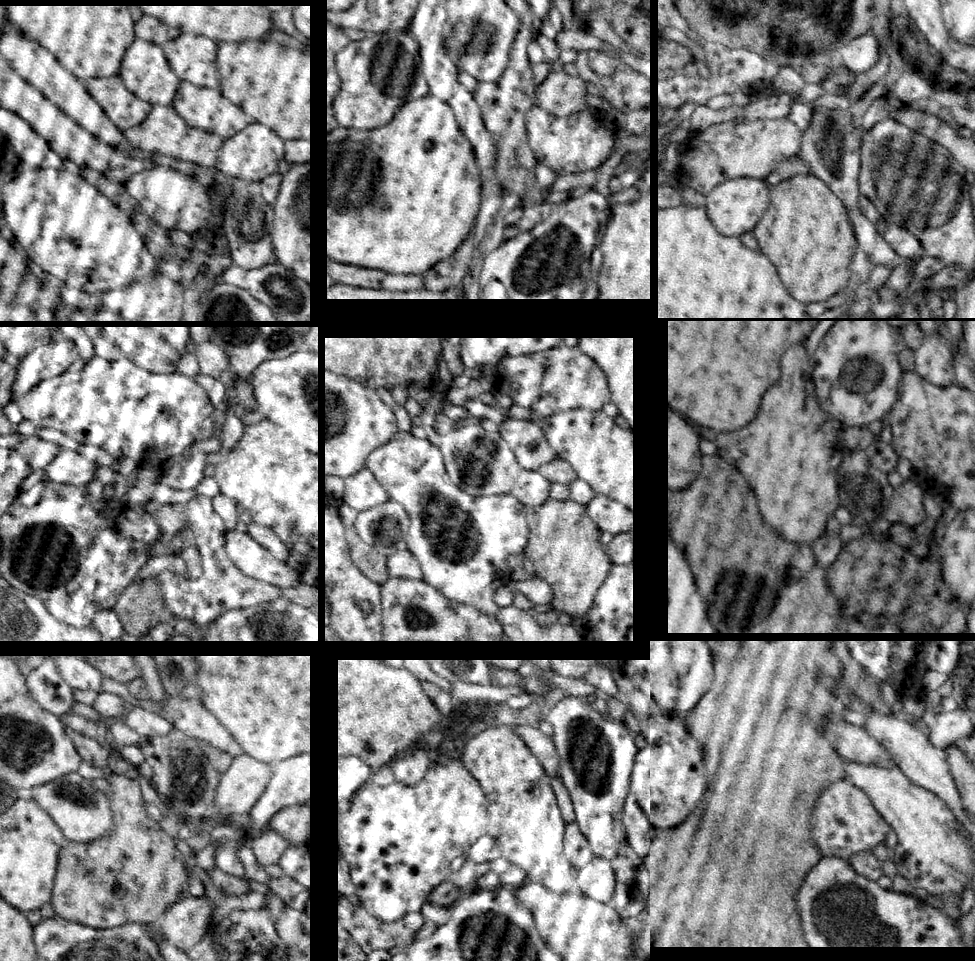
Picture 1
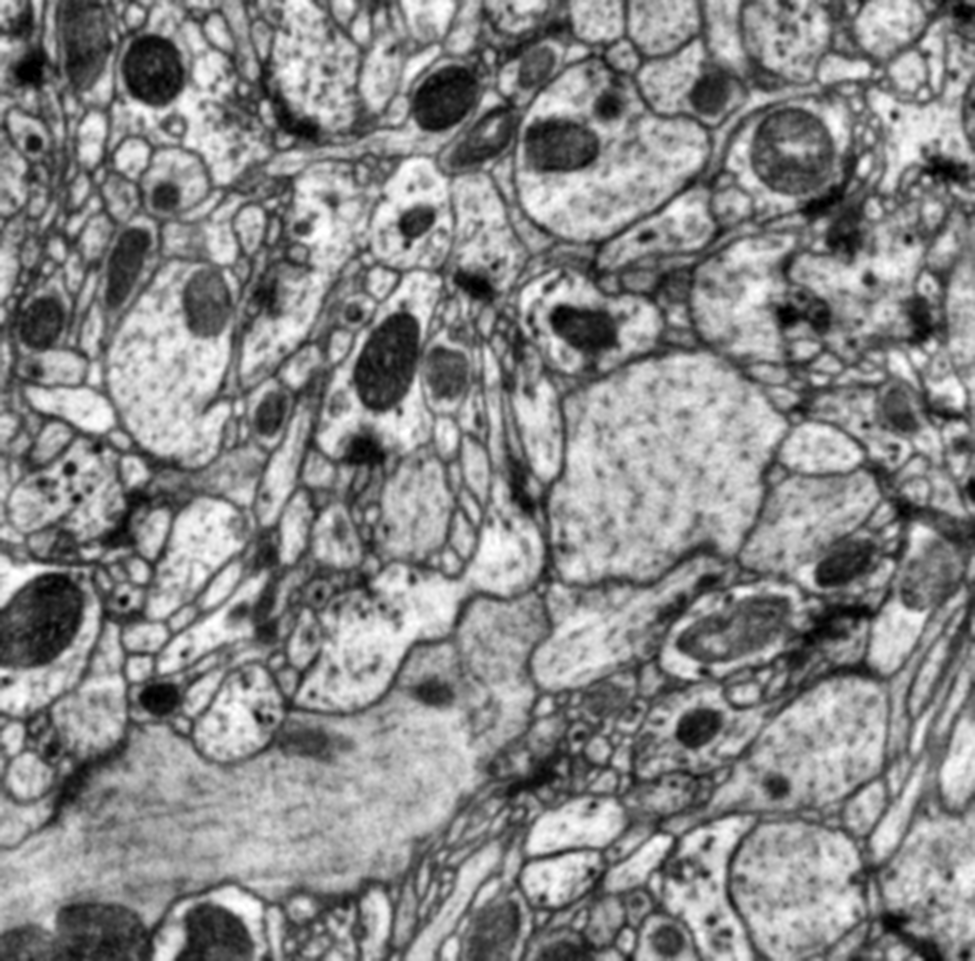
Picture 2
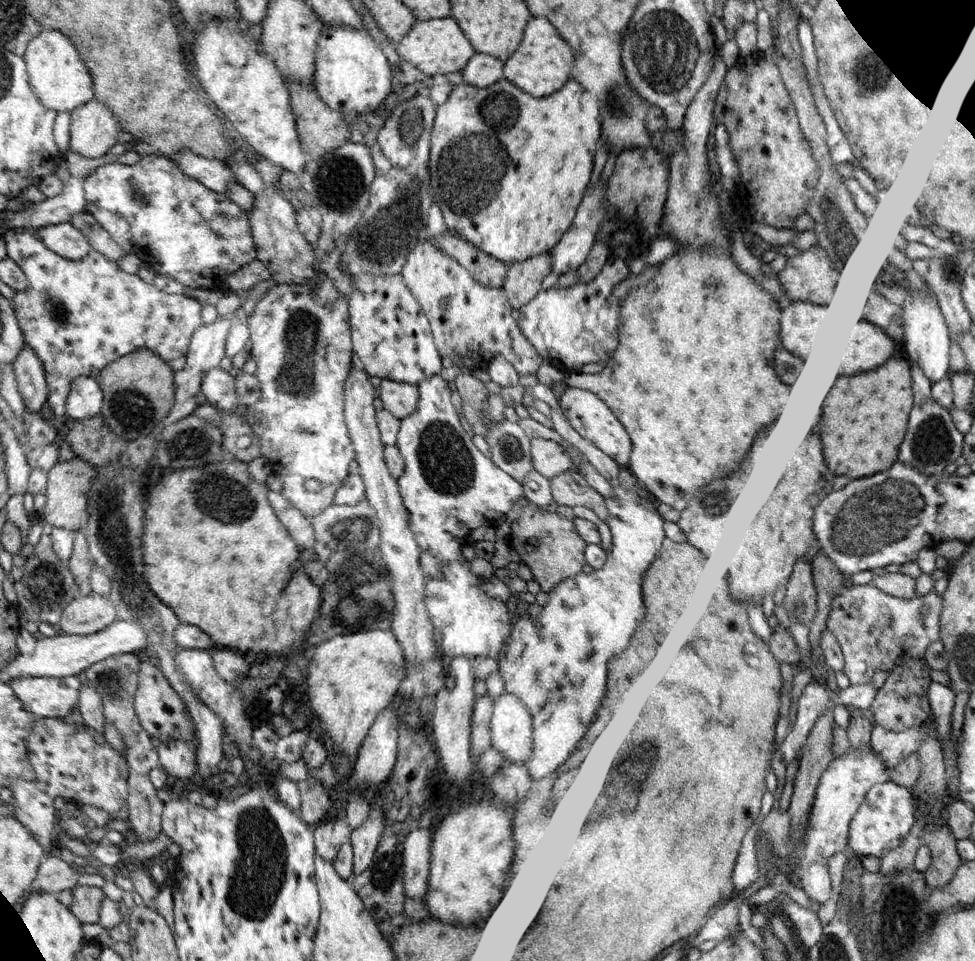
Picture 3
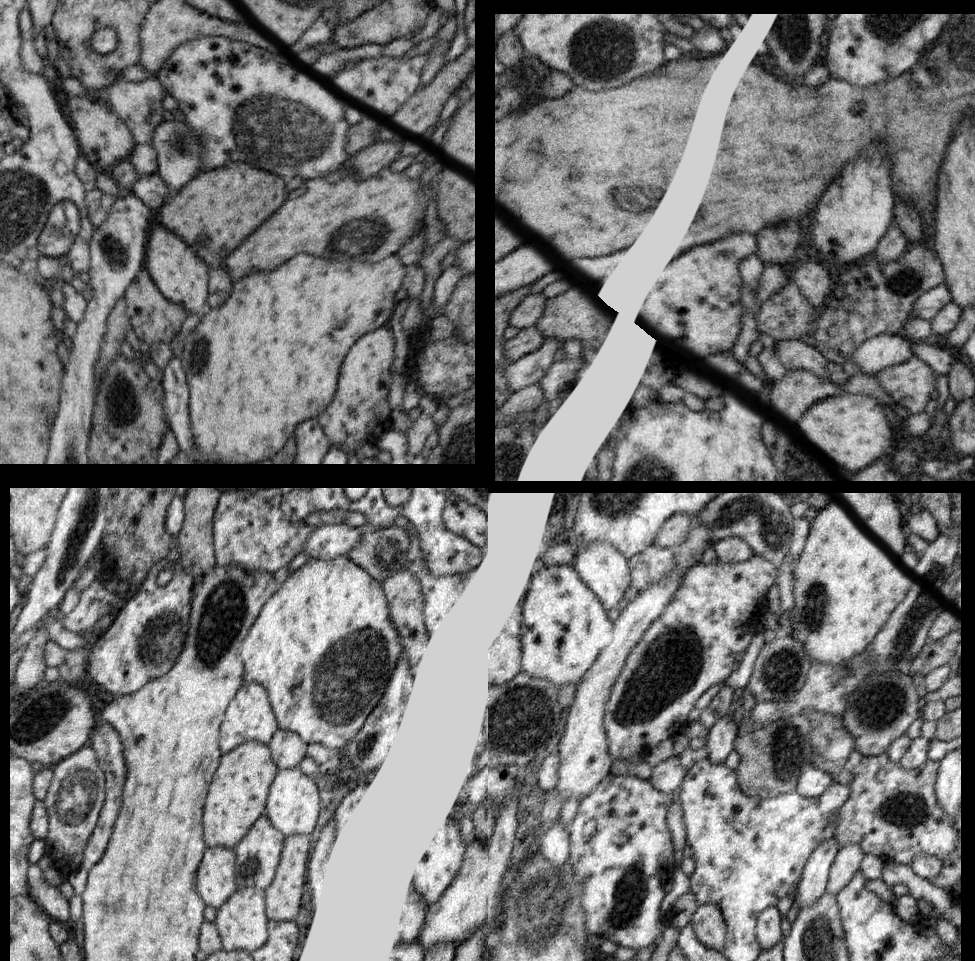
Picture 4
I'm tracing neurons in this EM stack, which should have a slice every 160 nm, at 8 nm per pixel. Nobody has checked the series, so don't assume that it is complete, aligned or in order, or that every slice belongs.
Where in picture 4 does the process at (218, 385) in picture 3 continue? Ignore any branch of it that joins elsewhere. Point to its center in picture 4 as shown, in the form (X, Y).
(720, 745)

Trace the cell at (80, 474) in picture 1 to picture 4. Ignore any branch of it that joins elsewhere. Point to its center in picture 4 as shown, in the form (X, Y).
(707, 921)

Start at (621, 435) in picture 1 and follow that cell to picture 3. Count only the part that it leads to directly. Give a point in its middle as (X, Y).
(559, 666)

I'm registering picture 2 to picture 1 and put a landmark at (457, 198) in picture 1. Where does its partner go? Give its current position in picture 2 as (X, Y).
(611, 216)

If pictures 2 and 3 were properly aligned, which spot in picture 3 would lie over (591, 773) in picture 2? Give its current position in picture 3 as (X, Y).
(835, 709)

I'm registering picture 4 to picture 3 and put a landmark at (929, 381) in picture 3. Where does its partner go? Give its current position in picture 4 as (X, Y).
(153, 197)

